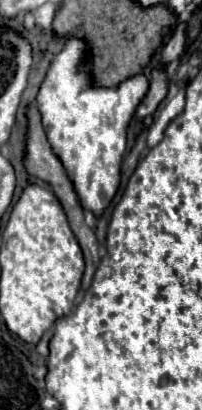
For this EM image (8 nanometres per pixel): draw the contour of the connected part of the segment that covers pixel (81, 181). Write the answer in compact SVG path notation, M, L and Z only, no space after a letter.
M67 39L63 51L51 61L37 93L37 109L53 153L63 163L81 207L101 217L117 193L121 161L127 147L127 127L137 105L149 89L147 77L131 77L113 89L93 89L85 77L85 45Z

